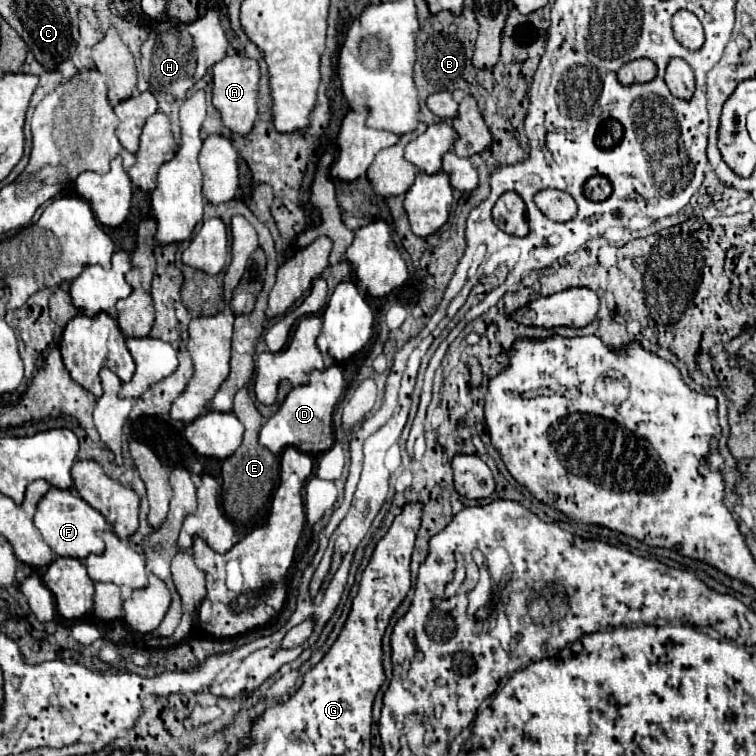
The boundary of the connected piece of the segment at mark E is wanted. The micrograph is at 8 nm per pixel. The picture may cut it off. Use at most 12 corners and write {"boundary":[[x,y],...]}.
{"boundary":[[245,388],[233,412],[243,444],[223,462],[221,504],[245,522],[279,482],[277,456],[259,444],[263,416]]}

